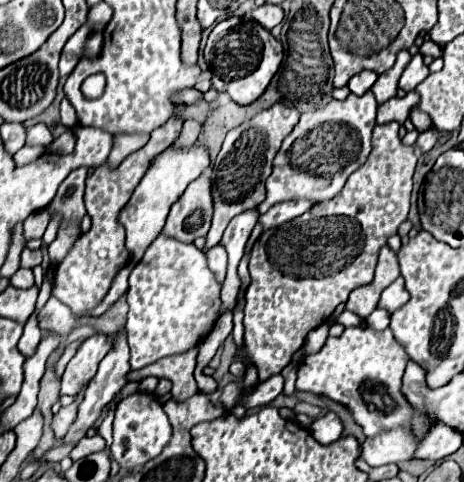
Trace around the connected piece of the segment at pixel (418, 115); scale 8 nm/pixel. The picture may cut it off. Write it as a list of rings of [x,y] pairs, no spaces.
[[[412,111],[410,119],[412,119],[412,123],[414,123],[414,127],[416,127],[418,131],[428,131],[428,129],[432,129],[432,119],[430,119],[426,113],[422,113],[422,111]]]

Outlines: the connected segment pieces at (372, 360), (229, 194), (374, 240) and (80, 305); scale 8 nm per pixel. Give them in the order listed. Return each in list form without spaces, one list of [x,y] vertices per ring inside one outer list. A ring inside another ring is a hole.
[[[350,327],[340,337],[328,337],[322,351],[302,359],[298,367],[296,389],[314,395],[326,395],[352,409],[356,423],[364,427],[366,437],[412,425],[412,405],[402,393],[402,375],[408,355],[392,337],[392,331],[382,333],[370,327]]]
[[[278,103],[270,109],[260,111],[256,117],[238,125],[236,129],[232,129],[232,133],[226,135],[224,145],[214,161],[214,177],[212,177],[214,217],[212,217],[212,227],[206,235],[208,243],[206,243],[204,251],[220,241],[220,237],[232,217],[236,217],[238,213],[248,211],[252,207],[258,207],[264,201],[264,197],[266,197],[264,183],[266,183],[268,175],[272,173],[272,159],[274,159],[276,151],[280,149],[284,137],[288,137],[288,133],[298,123],[298,117],[300,115],[294,107]]]
[[[400,123],[376,125],[368,161],[348,177],[344,189],[334,199],[314,203],[304,215],[284,223],[282,227],[264,231],[254,243],[250,253],[252,283],[246,289],[244,305],[244,355],[258,367],[260,381],[280,373],[290,363],[292,355],[302,349],[308,331],[326,323],[332,311],[346,303],[352,289],[372,281],[380,249],[398,233],[398,225],[408,219],[416,155],[414,147],[402,145],[398,129]]]
[[[158,129],[150,133],[148,143],[130,153],[118,169],[110,169],[106,163],[100,165],[88,179],[86,179],[86,209],[92,217],[92,229],[76,241],[68,257],[56,267],[54,275],[54,289],[52,295],[60,299],[64,305],[70,307],[74,315],[82,311],[90,311],[102,303],[106,293],[110,291],[112,279],[118,275],[118,271],[128,263],[128,251],[124,247],[124,227],[118,223],[118,211],[128,203],[132,197],[136,185],[148,171],[148,165],[152,157],[160,155],[166,147],[158,147]]]

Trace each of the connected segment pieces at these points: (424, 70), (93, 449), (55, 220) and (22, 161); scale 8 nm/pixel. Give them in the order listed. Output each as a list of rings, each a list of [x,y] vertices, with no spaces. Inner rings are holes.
[[[416,53],[414,57],[412,57],[412,61],[408,63],[408,67],[404,69],[404,73],[402,73],[402,77],[400,77],[400,87],[408,93],[408,91],[414,91],[414,87],[418,85],[418,83],[422,83],[426,77],[428,77],[428,67],[424,65],[424,61],[422,61],[423,55],[420,53]]]
[[[94,435],[94,437],[82,437],[78,441],[78,445],[72,449],[70,457],[76,461],[76,459],[82,459],[82,457],[88,457],[92,453],[98,453],[98,451],[104,451],[106,449],[106,441],[100,437],[100,435]]]
[[[52,215],[48,227],[42,237],[43,243],[49,245],[54,241],[56,235],[58,233],[58,229],[60,226],[60,221],[62,219],[61,215]]]
[[[24,147],[14,155],[14,161],[18,165],[28,165],[28,161],[36,161],[46,149],[44,147]]]

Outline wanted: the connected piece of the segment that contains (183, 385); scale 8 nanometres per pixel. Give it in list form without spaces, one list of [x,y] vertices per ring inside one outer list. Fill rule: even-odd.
[[[196,347],[188,353],[182,355],[172,355],[172,357],[164,357],[144,369],[132,371],[128,373],[128,381],[142,381],[148,375],[154,377],[164,377],[172,381],[172,399],[176,401],[186,401],[188,397],[198,393],[198,385],[194,381],[194,367],[196,367]]]

